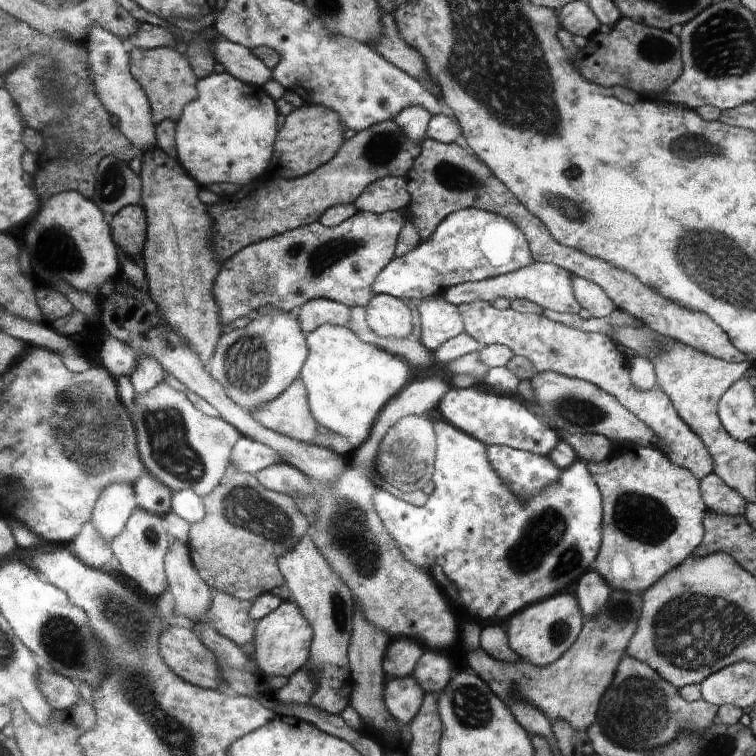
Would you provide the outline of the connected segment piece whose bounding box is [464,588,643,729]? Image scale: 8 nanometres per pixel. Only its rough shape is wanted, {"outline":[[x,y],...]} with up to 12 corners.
{"outline":[[613,588],[550,665],[465,650],[505,702],[588,729],[642,614]]}

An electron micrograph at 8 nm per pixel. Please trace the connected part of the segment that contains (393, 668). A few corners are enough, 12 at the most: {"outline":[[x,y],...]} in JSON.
{"outline":[[402,637],[387,650],[384,670],[389,678],[413,674],[425,647]]}

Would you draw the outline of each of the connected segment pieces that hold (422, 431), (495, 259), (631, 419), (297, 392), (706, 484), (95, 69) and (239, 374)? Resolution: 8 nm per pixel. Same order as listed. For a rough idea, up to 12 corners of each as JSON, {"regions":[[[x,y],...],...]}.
{"regions":[[[408,415],[380,446],[380,478],[402,492],[430,482],[438,445]],[[488,211],[451,213],[376,277],[377,294],[434,298],[532,261]],[[555,372],[530,380],[556,431],[656,446],[654,431],[595,384]],[[302,382],[254,414],[270,430],[318,444]],[[715,472],[699,479],[703,501],[724,515],[744,515],[747,503]],[[91,24],[89,75],[101,105],[140,151],[157,146],[126,42]],[[260,305],[208,361],[244,410],[308,358],[296,310]]]}

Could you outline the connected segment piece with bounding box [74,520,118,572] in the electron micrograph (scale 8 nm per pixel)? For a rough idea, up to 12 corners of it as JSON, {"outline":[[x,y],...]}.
{"outline":[[91,520],[74,540],[74,554],[88,566],[112,572],[118,560]]}

